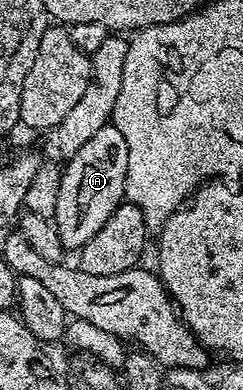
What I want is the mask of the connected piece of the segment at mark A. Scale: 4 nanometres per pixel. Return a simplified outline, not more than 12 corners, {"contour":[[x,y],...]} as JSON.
{"contour":[[107,123],[66,161],[54,222],[78,250],[124,203],[129,146]]}

